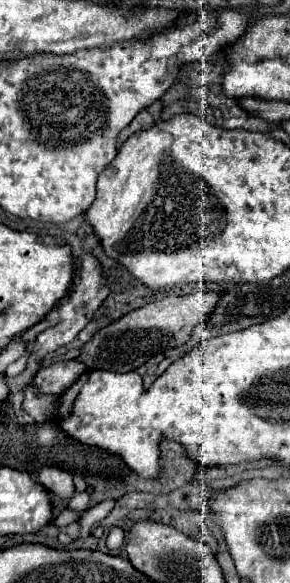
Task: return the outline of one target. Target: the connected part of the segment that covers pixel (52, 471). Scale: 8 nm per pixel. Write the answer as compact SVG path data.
M41 467L39 469L39 481L55 495L61 499L71 499L75 489L73 489L73 475L61 467Z

